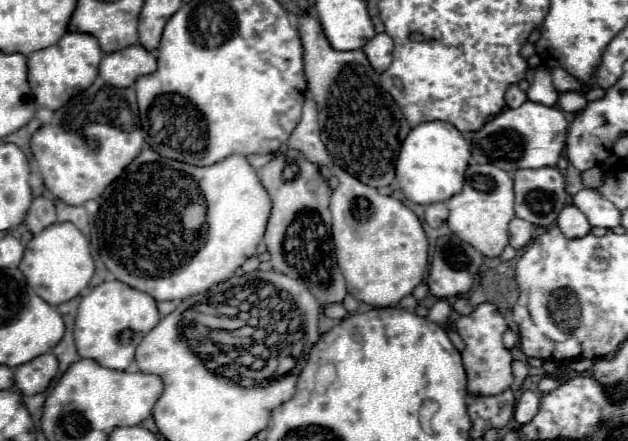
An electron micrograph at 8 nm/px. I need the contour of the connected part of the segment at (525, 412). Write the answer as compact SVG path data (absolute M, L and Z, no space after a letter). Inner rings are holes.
M526 390L520 400L518 400L518 406L516 406L516 412L514 412L514 418L518 424L528 424L536 412L538 412L538 406L540 406L540 398L536 392L530 392Z

